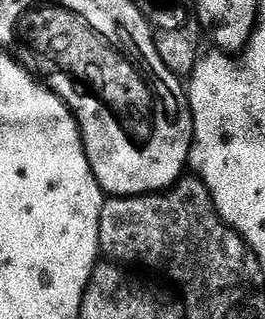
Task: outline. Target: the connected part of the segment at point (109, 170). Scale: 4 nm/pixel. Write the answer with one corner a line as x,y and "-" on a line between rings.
64,83
57,84
54,90
75,114
84,138
88,142
99,141
95,149
103,157
92,156
91,167
98,171
95,178
104,194
113,197
136,197
142,193
162,193
184,176
189,165
188,157
131,157
129,137
119,131
114,119
103,114
103,107
101,103
97,103
97,99
90,101
85,91

